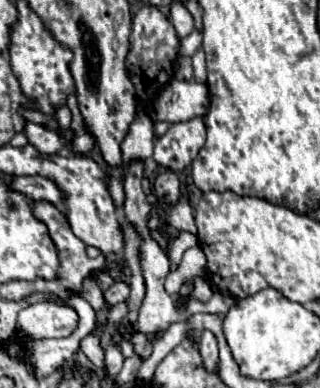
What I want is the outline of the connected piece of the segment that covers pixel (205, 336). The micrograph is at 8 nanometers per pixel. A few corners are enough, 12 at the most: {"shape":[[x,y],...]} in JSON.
{"shape":[[200,331],[200,355],[208,371],[218,371],[216,337]]}

